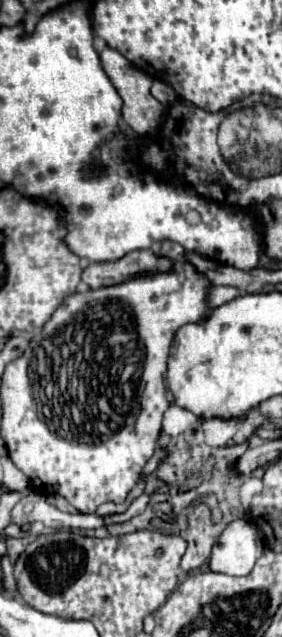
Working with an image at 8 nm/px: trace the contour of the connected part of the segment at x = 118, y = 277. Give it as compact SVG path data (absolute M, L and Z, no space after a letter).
M152 248L136 250L136 252L130 252L116 262L90 264L82 272L82 282L86 282L90 288L104 288L104 286L122 284L138 274L166 272L166 270L170 270L172 264L174 262L170 258L156 254Z

